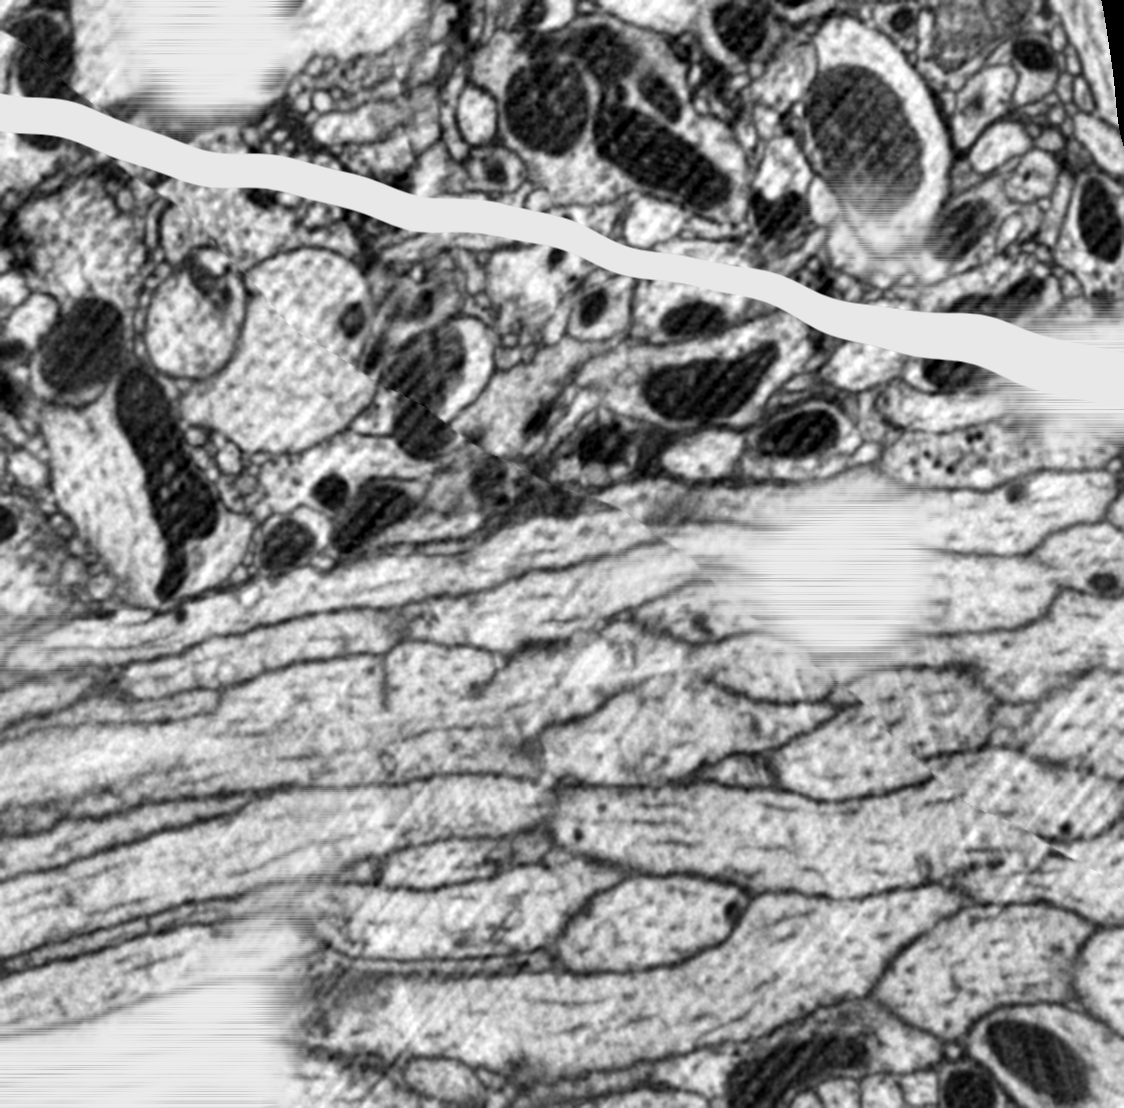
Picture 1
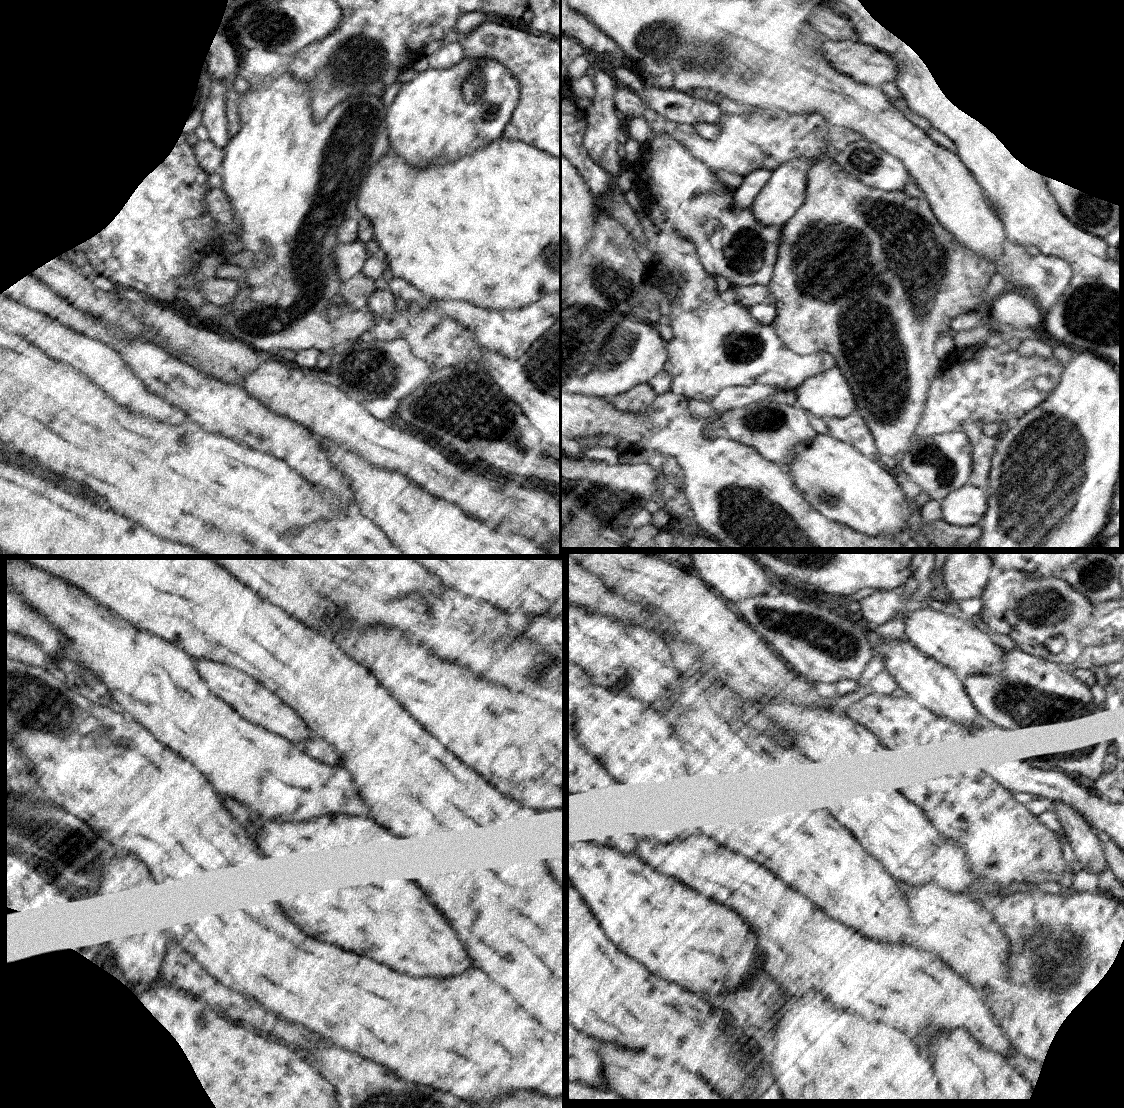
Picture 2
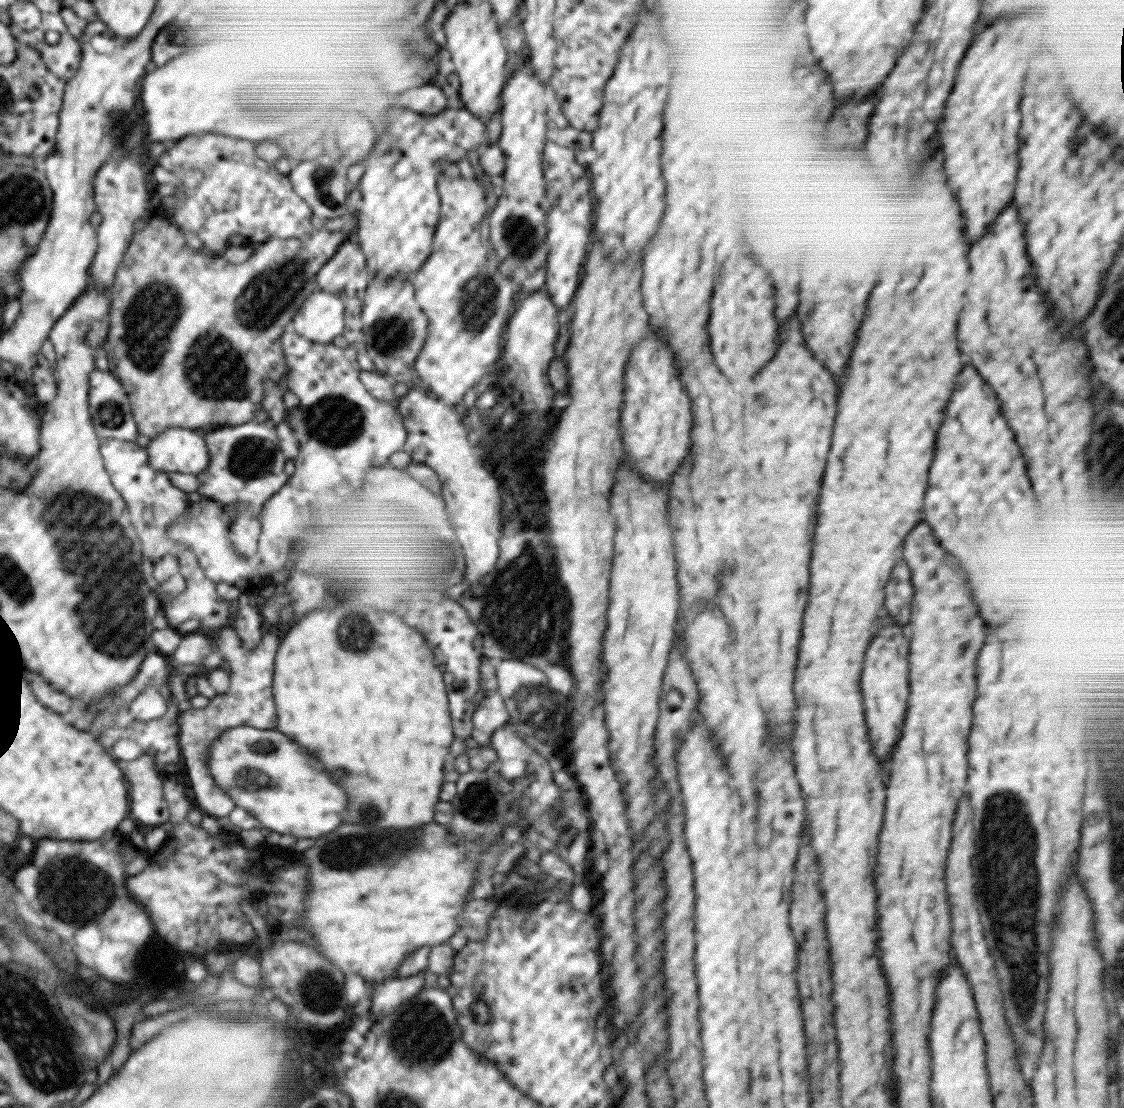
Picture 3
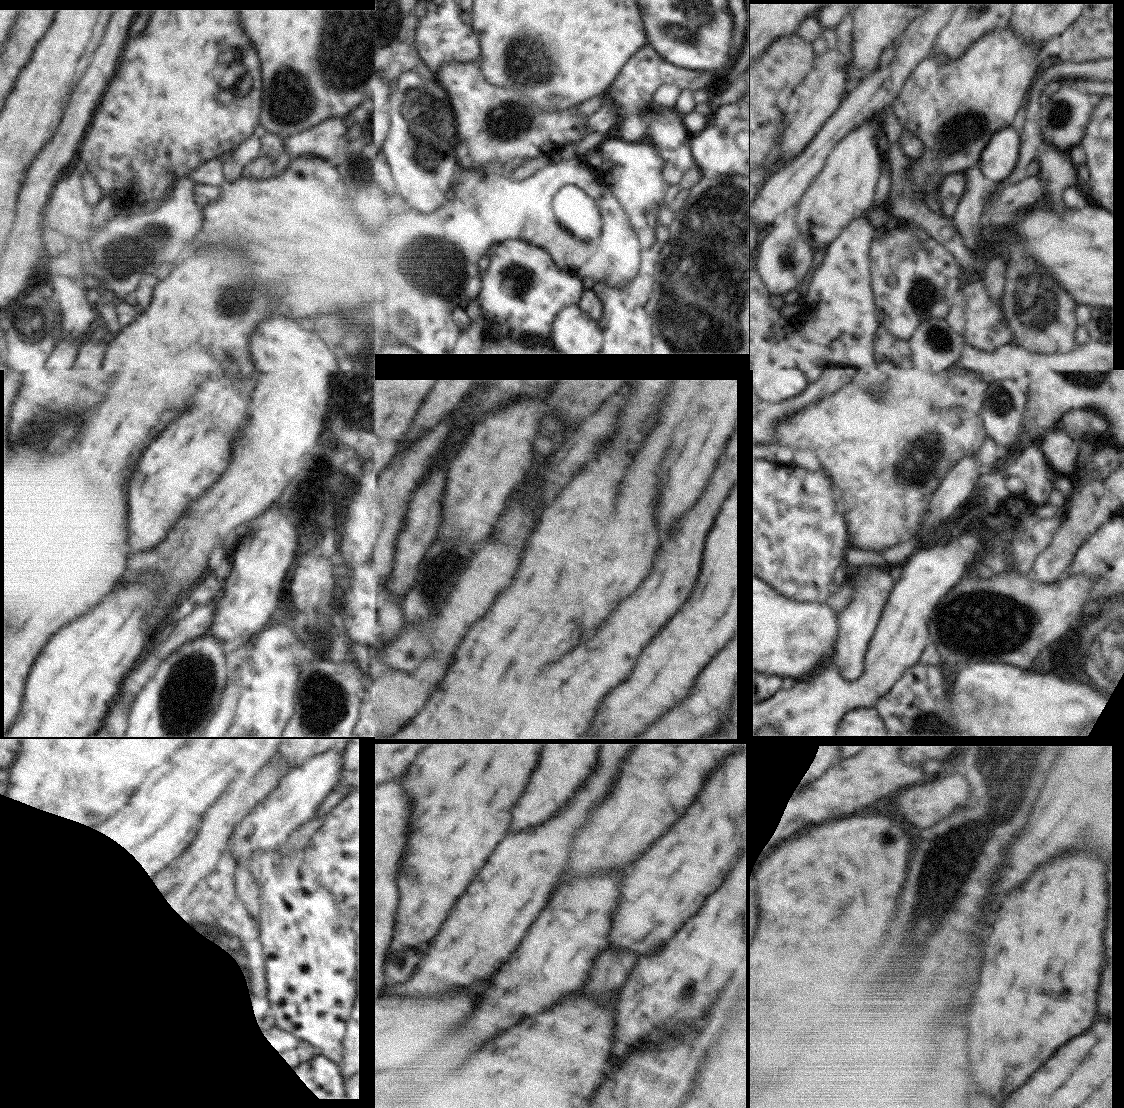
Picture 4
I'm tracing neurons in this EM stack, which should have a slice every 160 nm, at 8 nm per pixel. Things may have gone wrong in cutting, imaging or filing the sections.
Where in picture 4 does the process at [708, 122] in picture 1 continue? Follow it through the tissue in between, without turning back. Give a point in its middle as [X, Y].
[887, 440]

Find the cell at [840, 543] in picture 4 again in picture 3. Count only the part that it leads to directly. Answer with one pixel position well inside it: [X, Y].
[231, 197]

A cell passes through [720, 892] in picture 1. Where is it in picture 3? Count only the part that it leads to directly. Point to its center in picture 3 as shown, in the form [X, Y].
[982, 502]

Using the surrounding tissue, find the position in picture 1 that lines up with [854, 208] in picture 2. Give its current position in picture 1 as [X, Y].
[541, 59]

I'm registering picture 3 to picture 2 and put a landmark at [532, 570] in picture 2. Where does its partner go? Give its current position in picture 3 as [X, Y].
[631, 487]

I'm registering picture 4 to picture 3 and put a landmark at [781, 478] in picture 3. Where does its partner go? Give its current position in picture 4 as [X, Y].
[78, 370]

